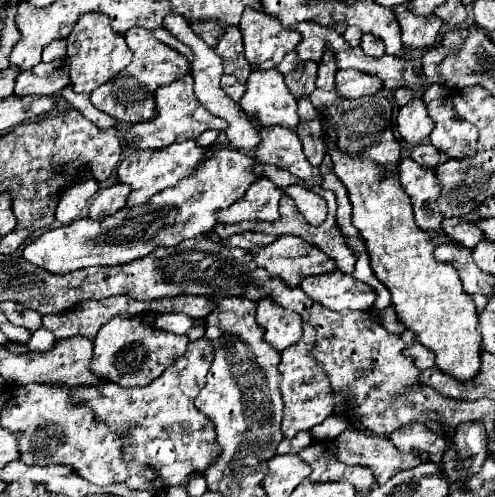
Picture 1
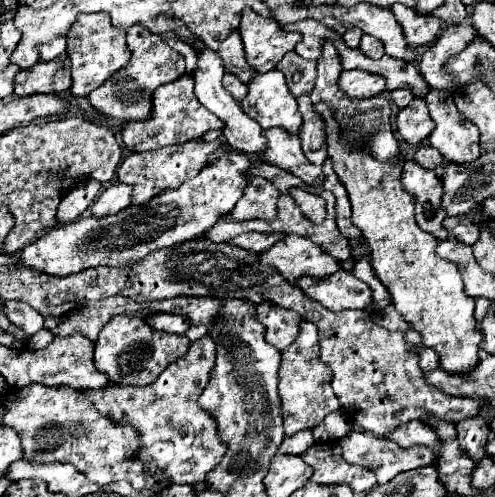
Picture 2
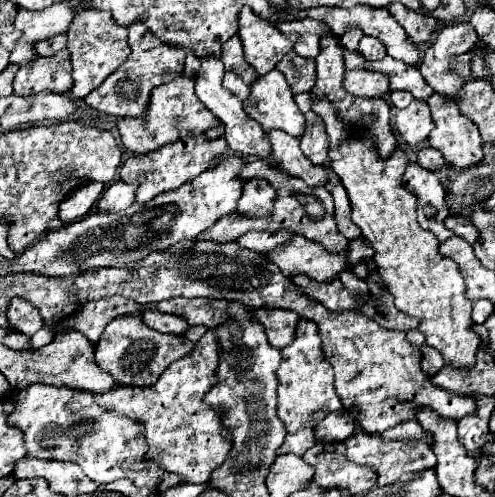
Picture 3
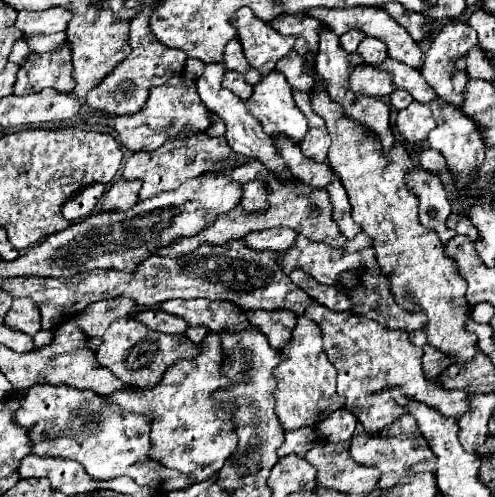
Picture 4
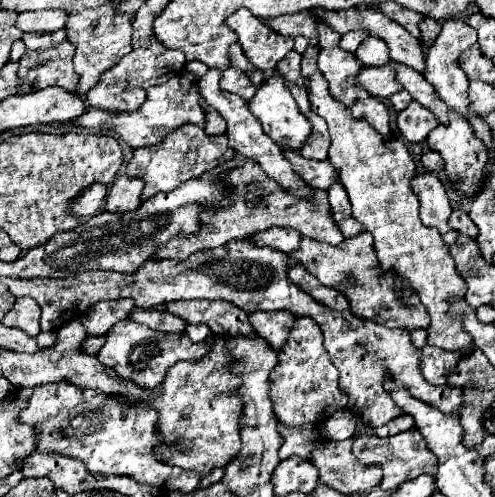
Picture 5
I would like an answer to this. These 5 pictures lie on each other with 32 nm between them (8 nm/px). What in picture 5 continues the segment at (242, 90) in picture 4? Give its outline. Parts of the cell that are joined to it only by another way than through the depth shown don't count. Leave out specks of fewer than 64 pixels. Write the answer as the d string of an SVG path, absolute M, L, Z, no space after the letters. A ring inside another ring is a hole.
M228 68L228 70L222 72L220 88L230 92L230 94L236 94L236 96L240 96L244 100L250 100L256 94L256 88L250 82L250 78L244 76L244 72L240 72L238 68Z

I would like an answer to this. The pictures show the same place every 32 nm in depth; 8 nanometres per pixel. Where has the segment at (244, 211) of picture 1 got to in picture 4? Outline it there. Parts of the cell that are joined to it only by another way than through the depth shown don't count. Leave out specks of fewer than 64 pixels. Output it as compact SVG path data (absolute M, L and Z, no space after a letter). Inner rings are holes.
M252 180L250 184L244 184L244 196L242 196L242 206L248 212L262 212L268 206L268 188L264 182L260 184L258 180Z

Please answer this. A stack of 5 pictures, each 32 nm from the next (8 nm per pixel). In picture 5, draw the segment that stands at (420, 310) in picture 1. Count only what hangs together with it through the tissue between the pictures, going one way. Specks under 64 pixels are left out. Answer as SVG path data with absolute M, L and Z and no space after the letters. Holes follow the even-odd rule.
M310 44L306 48L306 52L302 54L302 72L304 78L308 78L306 90L312 112L328 122L332 140L328 160L340 170L340 182L348 192L352 216L374 236L374 248L382 268L396 270L398 280L406 280L428 310L432 318L430 326L426 328L428 344L470 354L472 336L462 330L462 320L450 316L448 312L448 296L464 296L464 280L456 274L454 260L448 254L448 244L444 244L440 232L436 232L434 228L426 228L420 222L420 204L412 192L412 186L408 184L408 180L416 176L416 164L406 144L398 142L394 136L390 136L390 140L384 140L384 136L378 136L378 132L372 130L366 120L354 118L352 112L344 108L344 104L332 98L328 82L316 66L318 52L318 44Z

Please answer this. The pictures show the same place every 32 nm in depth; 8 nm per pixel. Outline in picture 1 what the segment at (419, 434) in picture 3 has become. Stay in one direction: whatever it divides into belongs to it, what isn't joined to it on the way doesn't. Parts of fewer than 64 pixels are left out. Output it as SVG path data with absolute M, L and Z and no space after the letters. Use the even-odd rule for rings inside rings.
M408 424L398 428L388 436L398 450L402 452L412 452L412 450L424 450L430 454L430 460L434 464L442 462L444 448L446 448L446 438L438 436L430 428L424 428L424 424Z

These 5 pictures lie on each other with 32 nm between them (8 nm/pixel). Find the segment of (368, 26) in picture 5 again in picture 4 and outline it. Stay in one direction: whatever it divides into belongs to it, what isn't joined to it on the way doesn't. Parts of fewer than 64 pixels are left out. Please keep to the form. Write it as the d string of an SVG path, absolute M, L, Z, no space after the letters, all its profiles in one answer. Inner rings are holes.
M356 6L356 8L348 8L348 10L336 10L336 8L312 8L306 12L308 16L314 16L316 20L320 20L322 24L326 24L332 32L336 32L338 36L342 36L348 30L362 30L366 36L374 36L380 38L386 46L388 46L388 54L390 58L404 62L416 70L420 70L420 64L424 64L422 60L422 50L420 44L416 44L416 40L412 40L412 36L408 36L408 32L396 22L392 20L382 8L364 8L364 6Z

